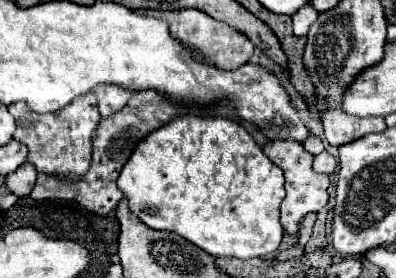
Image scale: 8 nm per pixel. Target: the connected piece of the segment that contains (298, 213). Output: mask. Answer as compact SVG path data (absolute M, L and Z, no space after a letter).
M283 139L283 141L269 141L269 145L265 147L265 153L267 157L283 169L285 173L285 189L287 189L287 197L283 199L281 203L281 223L283 223L283 229L291 235L297 235L299 233L299 221L311 213L311 211L317 211L317 209L323 209L329 201L329 195L327 195L327 187L329 187L329 177L327 175L321 175L321 173L315 173L311 169L311 163L313 163L313 155L309 155L301 143L293 143L291 139Z

